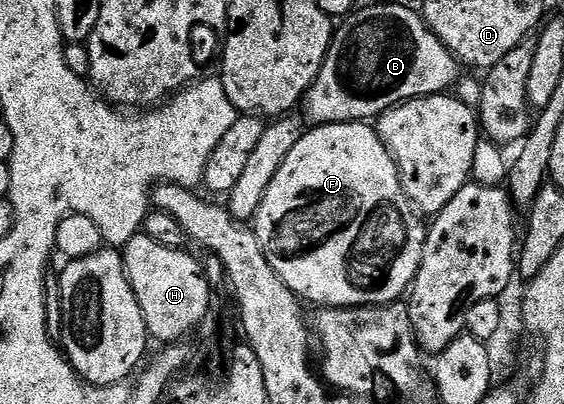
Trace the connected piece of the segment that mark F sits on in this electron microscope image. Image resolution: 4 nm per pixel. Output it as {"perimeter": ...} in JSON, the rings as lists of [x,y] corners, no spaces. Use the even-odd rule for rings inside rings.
{"perimeter":[[[370,122],[362,123],[325,123],[304,130],[301,141],[293,145],[289,157],[277,169],[265,197],[261,201],[261,209],[253,220],[253,230],[263,250],[263,255],[273,265],[273,269],[285,281],[291,292],[300,300],[316,303],[316,308],[324,307],[380,307],[382,303],[398,303],[408,294],[415,282],[415,274],[423,260],[423,246],[427,240],[427,227],[411,198],[405,193],[403,183],[399,179],[399,164],[395,156],[383,142],[378,130]]]}

